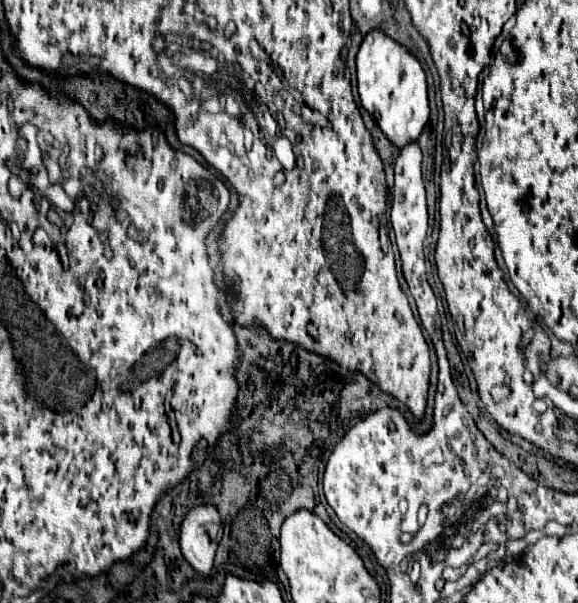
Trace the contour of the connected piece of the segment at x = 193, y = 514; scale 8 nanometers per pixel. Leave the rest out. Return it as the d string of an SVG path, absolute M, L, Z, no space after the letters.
M202 505L190 509L180 525L180 547L192 569L206 579L212 577L220 539L222 523L216 507Z

